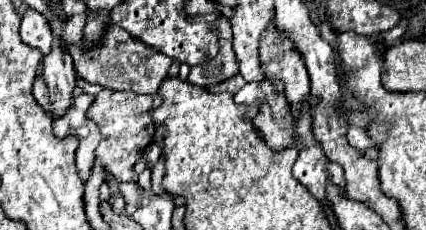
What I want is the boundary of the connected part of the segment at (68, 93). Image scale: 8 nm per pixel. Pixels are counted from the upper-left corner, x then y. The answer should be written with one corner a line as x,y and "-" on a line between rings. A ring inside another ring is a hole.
54,47
52,53
44,57
42,67
44,67
42,75
50,89
50,101
52,101
50,113
54,119
60,119
72,107
76,89
76,71
72,57
60,47

